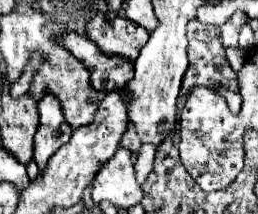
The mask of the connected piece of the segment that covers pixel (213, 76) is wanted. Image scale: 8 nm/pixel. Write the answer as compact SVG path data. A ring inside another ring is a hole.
M219 37L211 39L209 43L189 43L189 69L183 77L183 87L191 91L197 85L215 89L215 93L221 93L221 97L225 97L229 109L233 113L239 113L241 97L237 87L237 73L227 63L225 49L223 45L219 45Z

